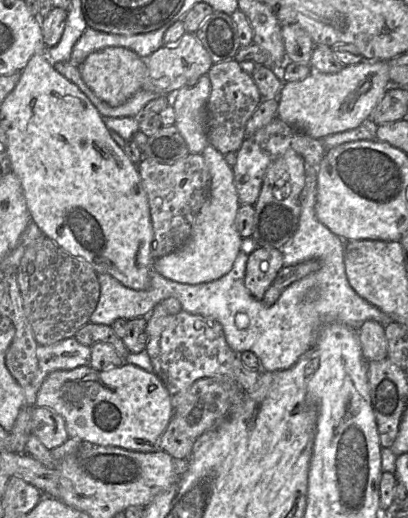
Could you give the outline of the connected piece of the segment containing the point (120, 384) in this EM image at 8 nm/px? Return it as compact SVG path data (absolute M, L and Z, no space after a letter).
M126 362L104 371L90 365L53 371L43 381L36 405L60 414L71 438L139 452L161 450L161 437L174 415L170 393L160 377Z

